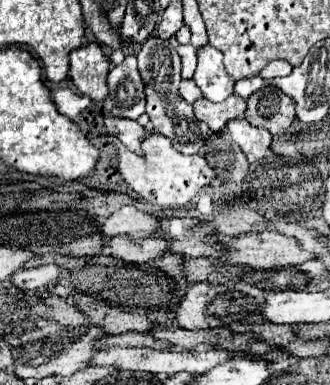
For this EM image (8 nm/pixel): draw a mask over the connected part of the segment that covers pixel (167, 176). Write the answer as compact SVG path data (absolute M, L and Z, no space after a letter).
M150 132L142 140L142 152L144 152L142 156L130 152L130 150L124 150L122 144L114 136L106 136L106 142L116 148L118 172L124 178L124 182L136 194L140 194L144 200L148 200L160 208L186 208L186 206L190 206L190 202L198 194L198 190L202 186L210 184L210 180L214 178L214 172L208 166L206 158L202 158L198 154L192 154L192 156L180 154L178 150L174 150L172 142L158 132Z

